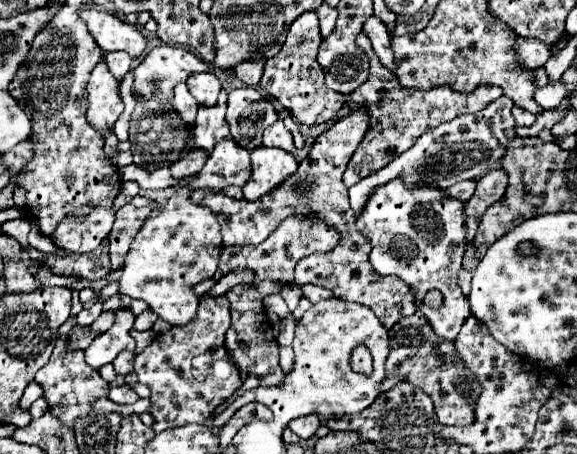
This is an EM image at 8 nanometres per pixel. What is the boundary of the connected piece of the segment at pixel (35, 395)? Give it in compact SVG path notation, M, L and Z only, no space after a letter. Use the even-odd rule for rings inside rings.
M32 381L32 385L28 385L26 387L26 391L24 391L24 397L22 397L22 405L28 409L36 399L40 399L42 397L42 389L40 389L40 385L36 385L34 381Z

